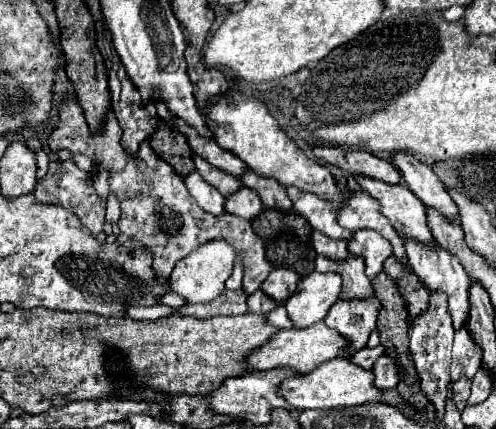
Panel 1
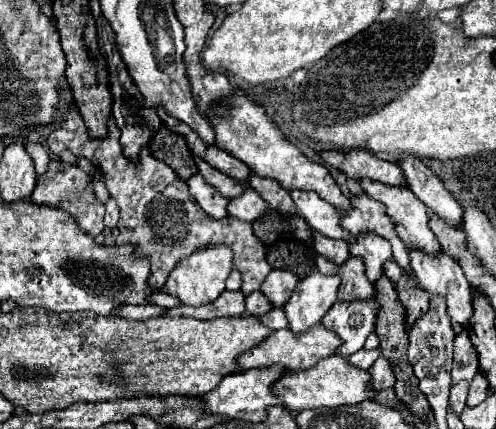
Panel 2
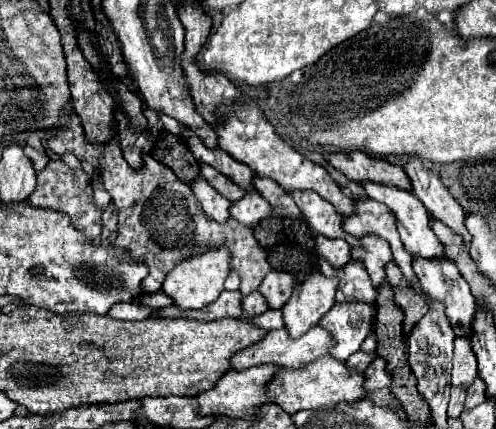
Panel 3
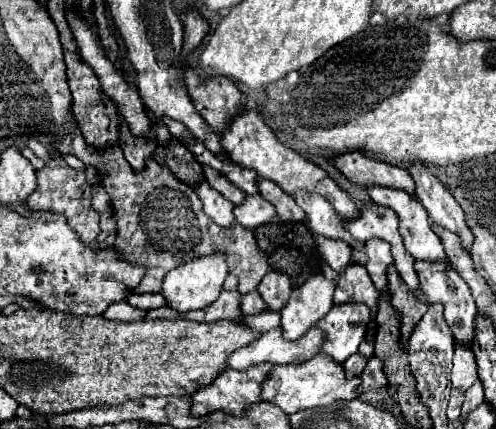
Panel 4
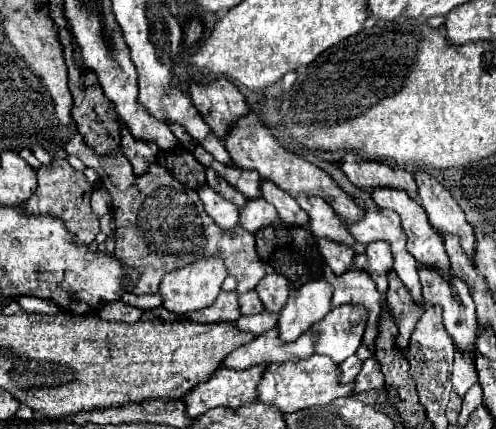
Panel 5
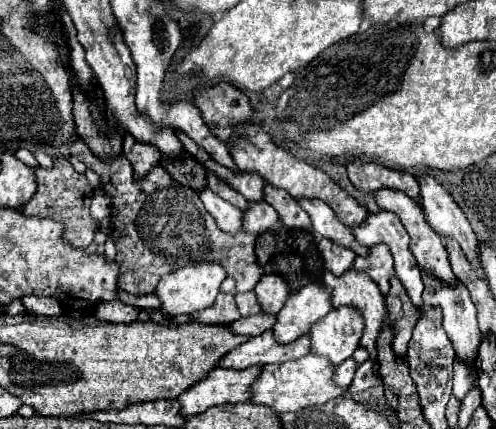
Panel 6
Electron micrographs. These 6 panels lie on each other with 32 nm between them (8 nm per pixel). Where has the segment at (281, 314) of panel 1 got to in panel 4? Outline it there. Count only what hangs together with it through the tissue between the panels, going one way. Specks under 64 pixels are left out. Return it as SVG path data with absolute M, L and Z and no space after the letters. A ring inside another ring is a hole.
M260 312L260 314L256 314L256 316L244 316L242 320L240 320L240 324L242 326L246 326L246 328L250 328L250 330L254 330L254 332L266 332L266 330L270 330L270 328L276 328L276 326L280 326L280 312Z

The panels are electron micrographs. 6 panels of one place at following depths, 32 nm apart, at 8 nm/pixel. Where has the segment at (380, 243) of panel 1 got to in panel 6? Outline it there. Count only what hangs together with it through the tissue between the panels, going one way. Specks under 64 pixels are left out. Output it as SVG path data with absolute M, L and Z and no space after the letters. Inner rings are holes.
M384 244L370 248L368 276L378 284L380 292L386 296L390 290L390 278L394 276L394 262L392 262L392 254L388 252L388 248L384 248Z

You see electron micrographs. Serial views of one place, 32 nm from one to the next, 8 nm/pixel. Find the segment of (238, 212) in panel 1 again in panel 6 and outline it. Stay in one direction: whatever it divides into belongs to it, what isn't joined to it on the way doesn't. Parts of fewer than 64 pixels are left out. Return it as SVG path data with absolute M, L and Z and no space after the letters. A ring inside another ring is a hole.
M250 202L248 212L244 212L244 230L258 236L268 230L278 230L282 226L276 210L268 202Z

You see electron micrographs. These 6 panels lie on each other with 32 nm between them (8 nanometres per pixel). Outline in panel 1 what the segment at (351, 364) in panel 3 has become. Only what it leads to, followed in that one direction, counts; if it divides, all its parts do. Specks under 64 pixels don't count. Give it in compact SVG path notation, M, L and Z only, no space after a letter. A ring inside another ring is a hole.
M378 346L378 348L362 348L360 352L352 354L352 358L350 358L350 360L352 360L354 364L358 364L360 368L370 370L370 368L372 368L372 364L374 364L382 354L384 354L382 350L384 350L384 348L380 348L380 346Z

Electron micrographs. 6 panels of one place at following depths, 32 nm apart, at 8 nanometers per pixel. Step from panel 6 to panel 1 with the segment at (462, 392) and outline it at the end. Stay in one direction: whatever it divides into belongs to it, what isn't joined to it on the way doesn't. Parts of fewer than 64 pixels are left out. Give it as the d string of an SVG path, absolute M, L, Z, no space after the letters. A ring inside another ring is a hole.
M462 328L454 336L454 352L452 352L452 382L466 376L468 380L480 368L480 350L474 340L470 340L468 330Z

